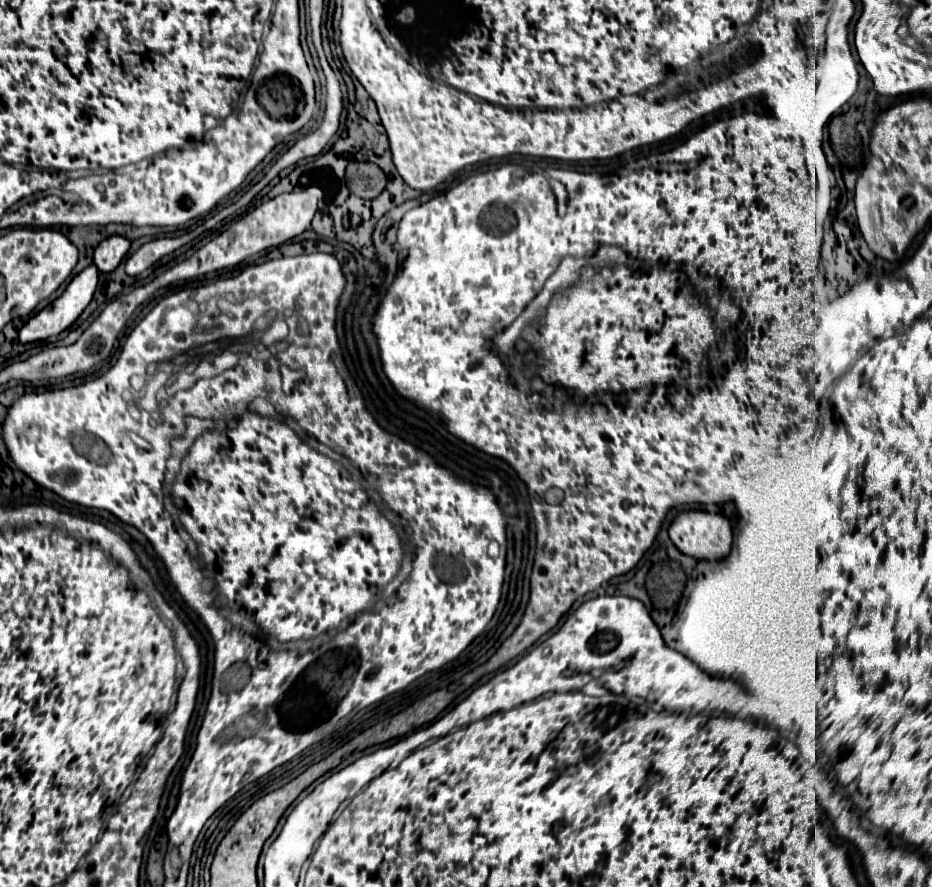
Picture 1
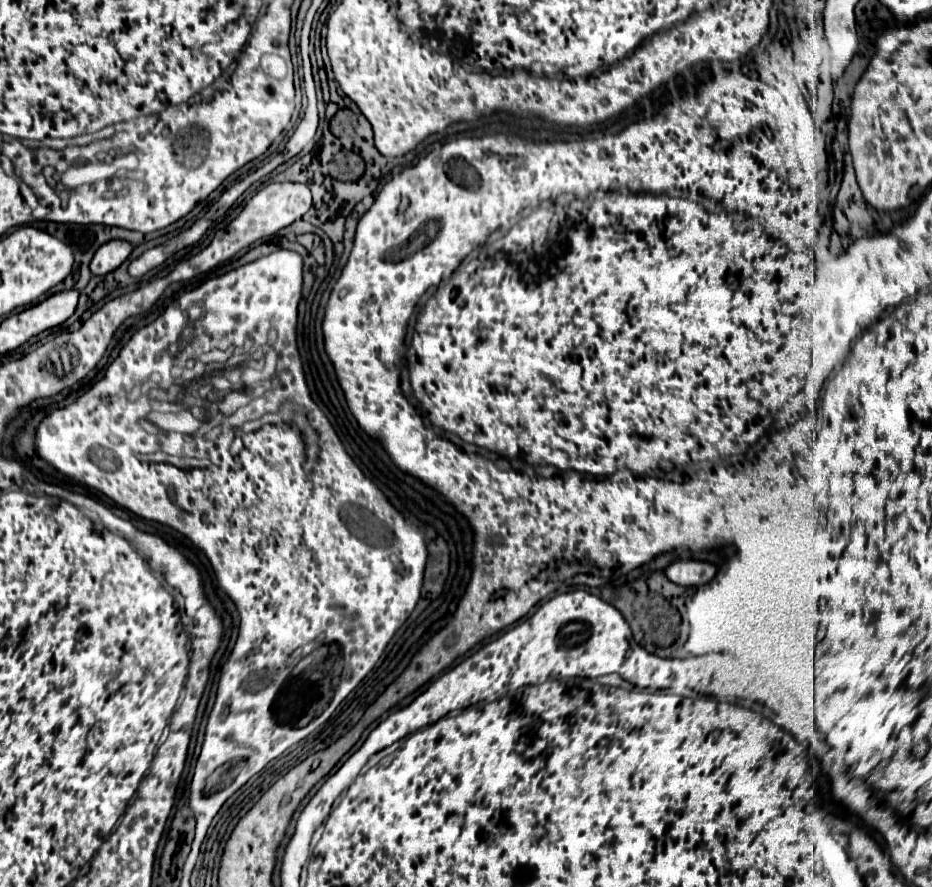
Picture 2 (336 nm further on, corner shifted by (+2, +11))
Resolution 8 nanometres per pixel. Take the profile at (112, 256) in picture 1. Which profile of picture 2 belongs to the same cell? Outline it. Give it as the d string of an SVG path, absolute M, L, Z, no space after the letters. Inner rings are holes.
M109 240L107 244L103 244L93 260L91 260L91 274L95 276L105 276L109 272L113 272L115 268L119 268L127 256L131 254L131 244L123 242L123 240Z

